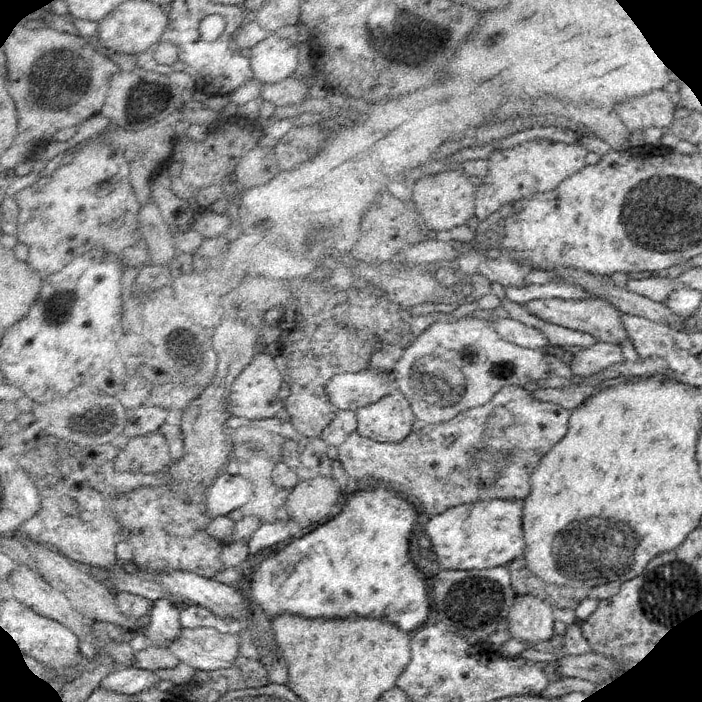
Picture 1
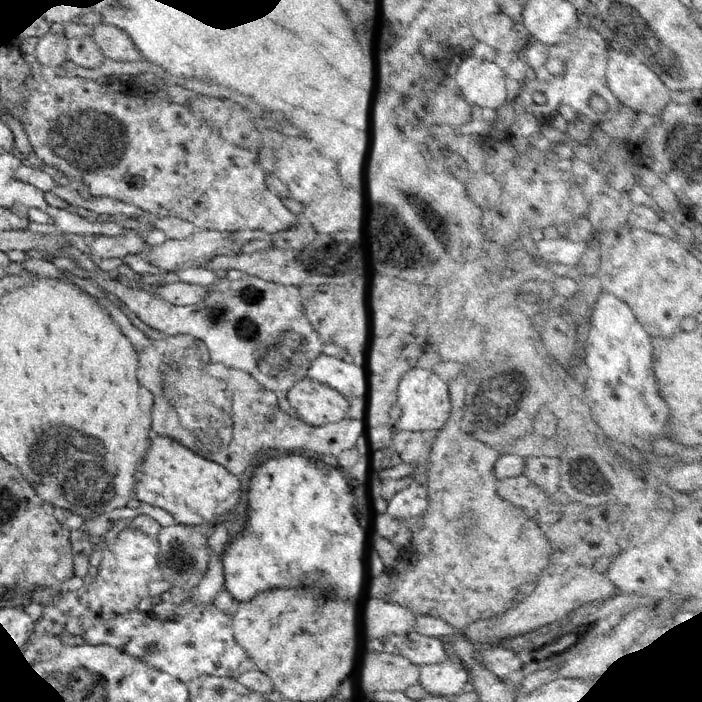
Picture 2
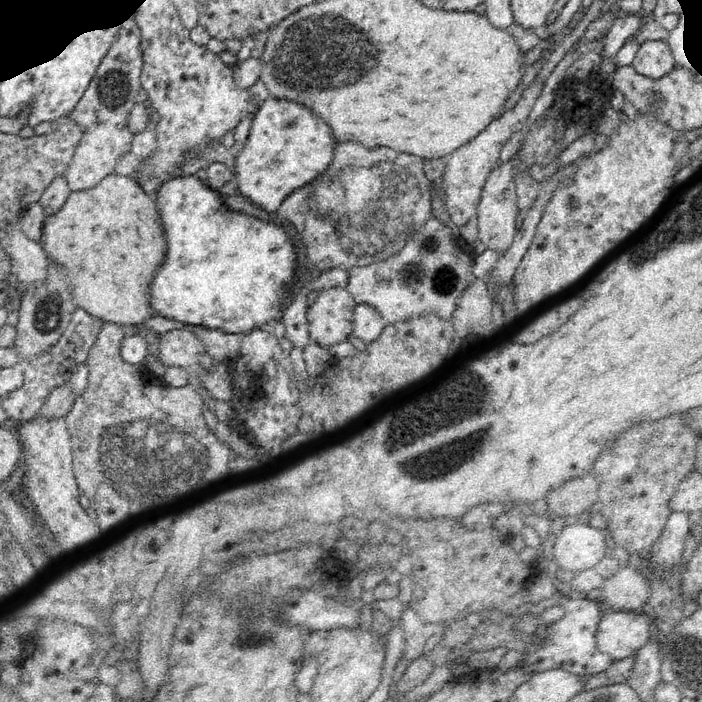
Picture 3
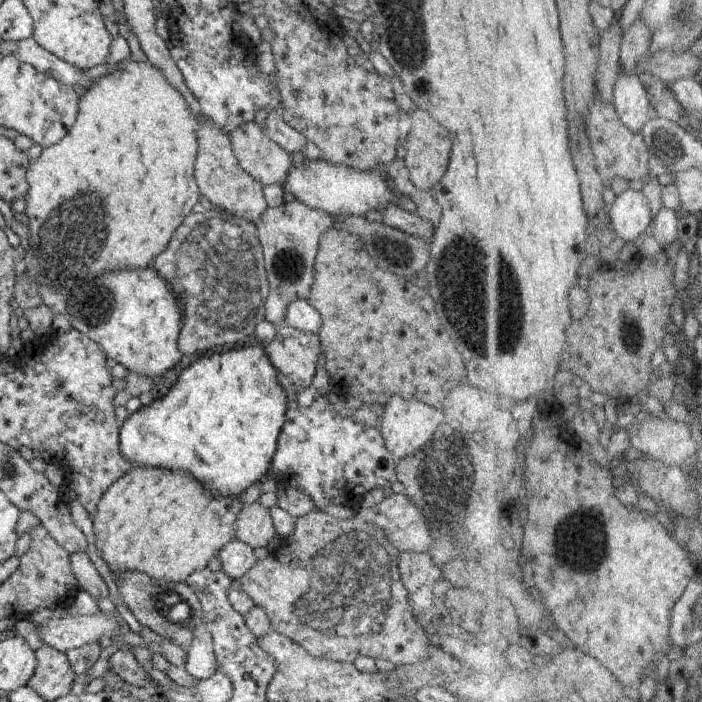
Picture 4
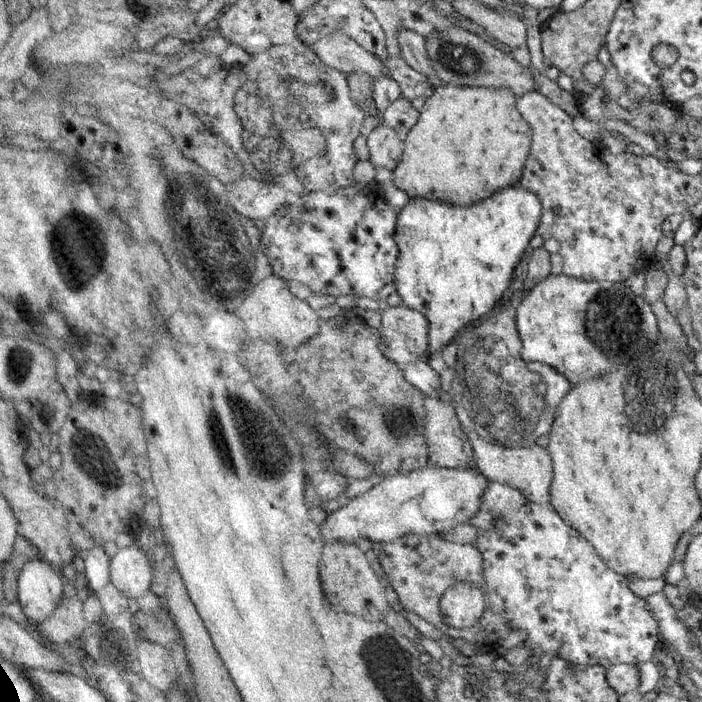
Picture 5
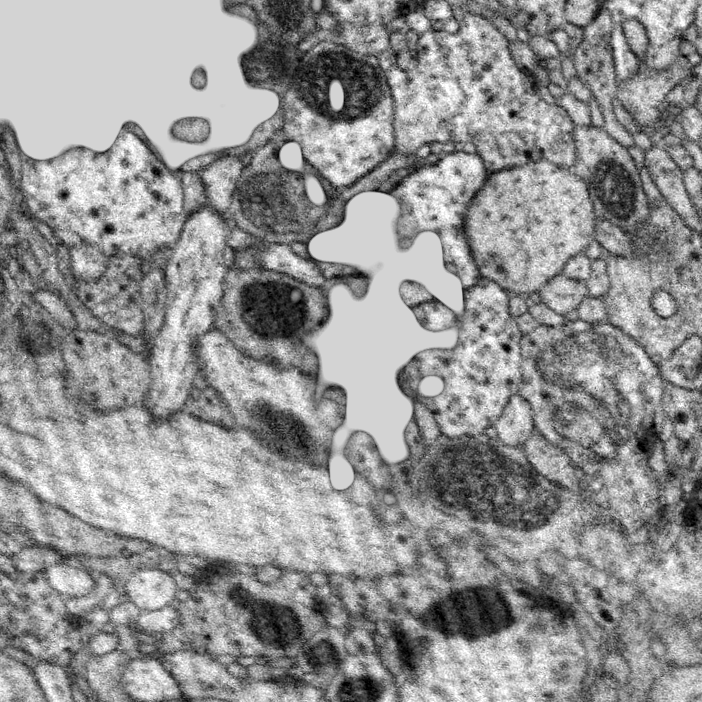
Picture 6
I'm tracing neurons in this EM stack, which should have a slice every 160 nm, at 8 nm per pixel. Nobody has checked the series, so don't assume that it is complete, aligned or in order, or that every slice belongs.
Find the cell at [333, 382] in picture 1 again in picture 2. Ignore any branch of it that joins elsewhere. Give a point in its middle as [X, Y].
[352, 380]

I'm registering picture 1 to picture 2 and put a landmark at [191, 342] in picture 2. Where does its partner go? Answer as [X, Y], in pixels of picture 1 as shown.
[516, 383]

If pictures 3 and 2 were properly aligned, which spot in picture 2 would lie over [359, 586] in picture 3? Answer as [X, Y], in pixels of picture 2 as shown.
[579, 278]

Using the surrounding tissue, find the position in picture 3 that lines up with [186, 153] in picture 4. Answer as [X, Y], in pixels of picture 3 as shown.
[475, 133]

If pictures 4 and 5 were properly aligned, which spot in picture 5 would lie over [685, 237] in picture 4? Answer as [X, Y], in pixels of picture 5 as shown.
[71, 566]

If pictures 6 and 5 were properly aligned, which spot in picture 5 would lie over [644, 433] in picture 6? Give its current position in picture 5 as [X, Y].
[242, 66]

